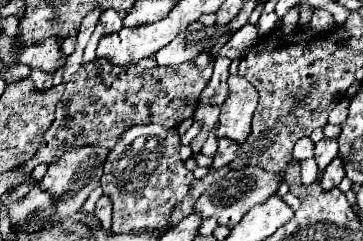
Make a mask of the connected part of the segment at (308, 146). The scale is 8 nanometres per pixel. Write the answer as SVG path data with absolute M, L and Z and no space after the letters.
M303 137L295 143L295 149L293 149L293 159L297 161L303 161L303 159L309 159L313 157L313 141L309 137Z

